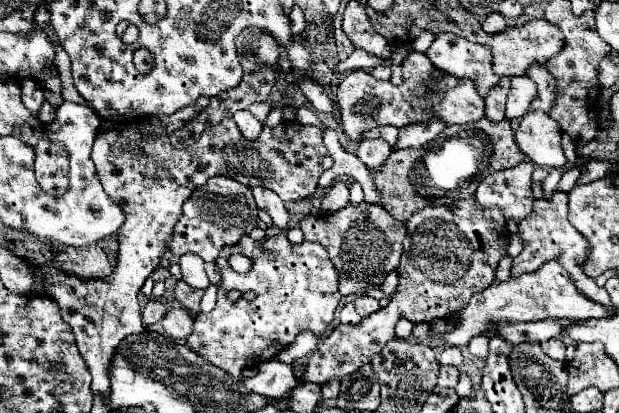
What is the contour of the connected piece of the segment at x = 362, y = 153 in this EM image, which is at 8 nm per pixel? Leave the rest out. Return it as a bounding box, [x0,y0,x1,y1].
[356,139,392,169]

